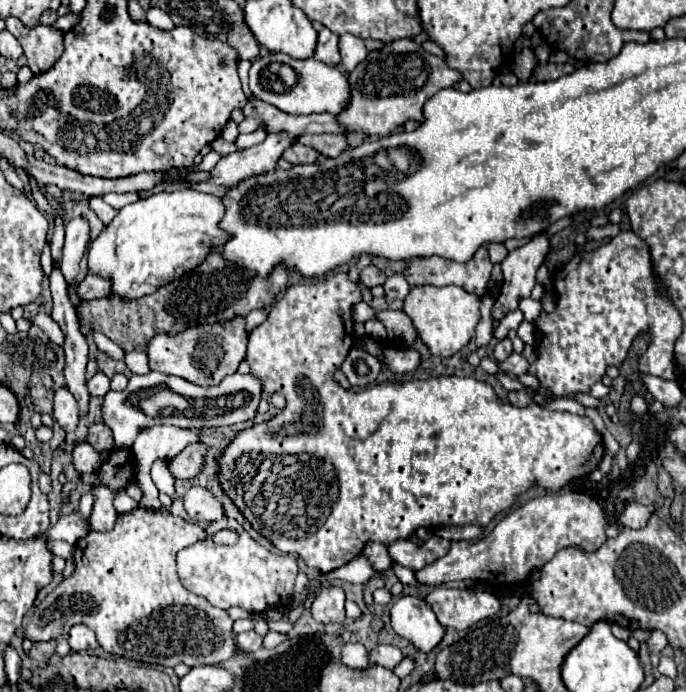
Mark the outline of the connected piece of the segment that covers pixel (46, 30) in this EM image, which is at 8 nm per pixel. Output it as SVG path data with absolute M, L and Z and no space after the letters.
M14 16L6 18L6 28L20 40L24 54L28 58L28 66L32 68L34 74L52 68L52 64L60 58L64 32L56 32L50 26L42 24L28 28Z

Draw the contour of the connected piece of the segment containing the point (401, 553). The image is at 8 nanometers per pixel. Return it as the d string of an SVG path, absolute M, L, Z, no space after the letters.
M434 534L424 544L416 544L410 540L396 540L388 546L388 554L394 562L416 572L416 570L424 568L426 564L442 558L448 552L448 548L450 548L450 540Z

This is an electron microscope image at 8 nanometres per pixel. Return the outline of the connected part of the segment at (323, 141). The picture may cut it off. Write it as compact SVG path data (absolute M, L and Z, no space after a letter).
M304 134L304 136L296 136L294 142L312 146L326 158L338 156L340 152L344 152L348 148L344 134Z

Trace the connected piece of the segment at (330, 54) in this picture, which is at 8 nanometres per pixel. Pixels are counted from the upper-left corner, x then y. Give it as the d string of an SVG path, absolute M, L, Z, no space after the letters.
M322 28L318 32L318 44L316 44L316 52L314 58L328 64L328 66L338 66L340 64L340 52L338 52L338 36L328 30Z

